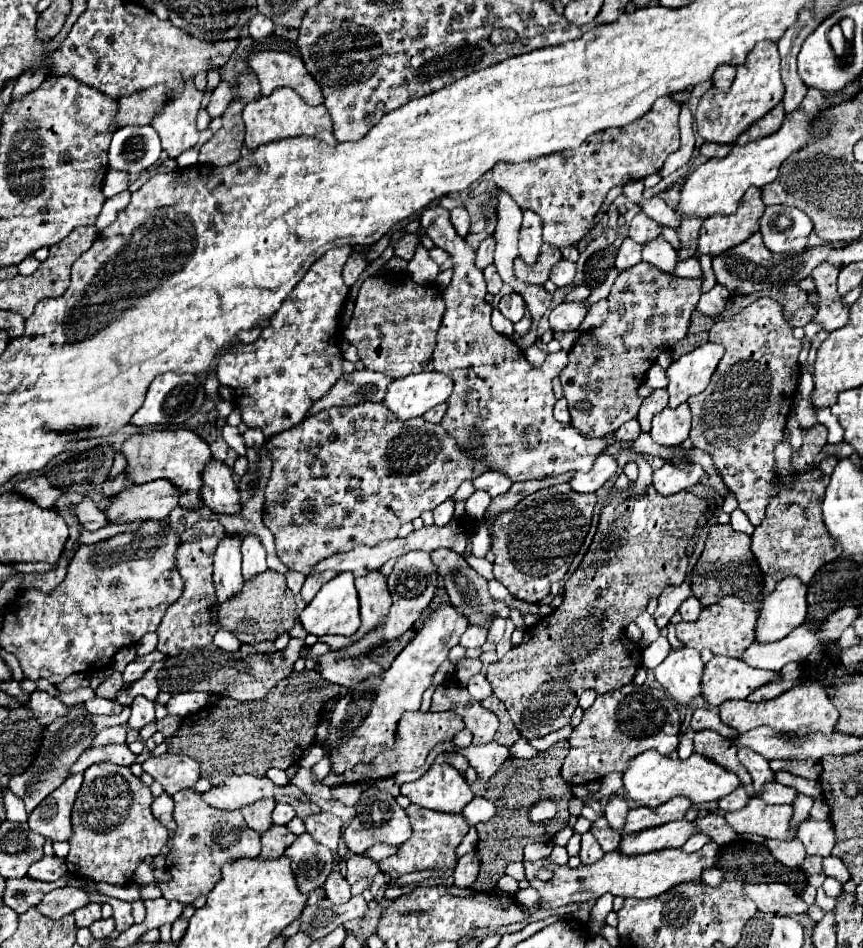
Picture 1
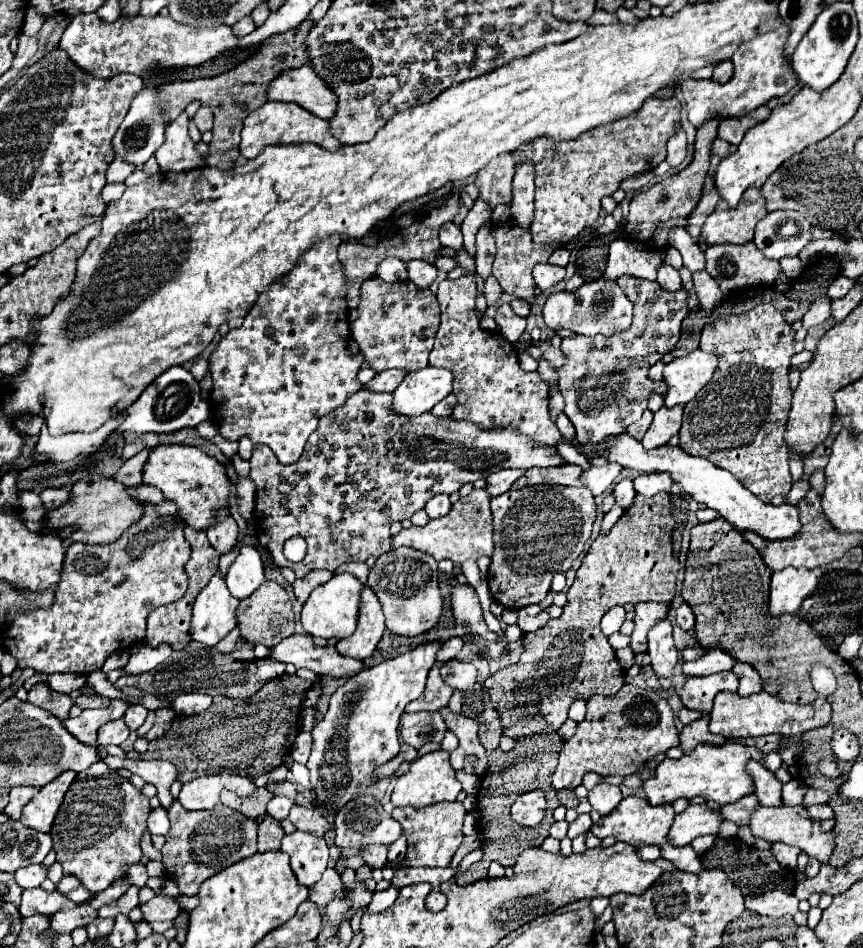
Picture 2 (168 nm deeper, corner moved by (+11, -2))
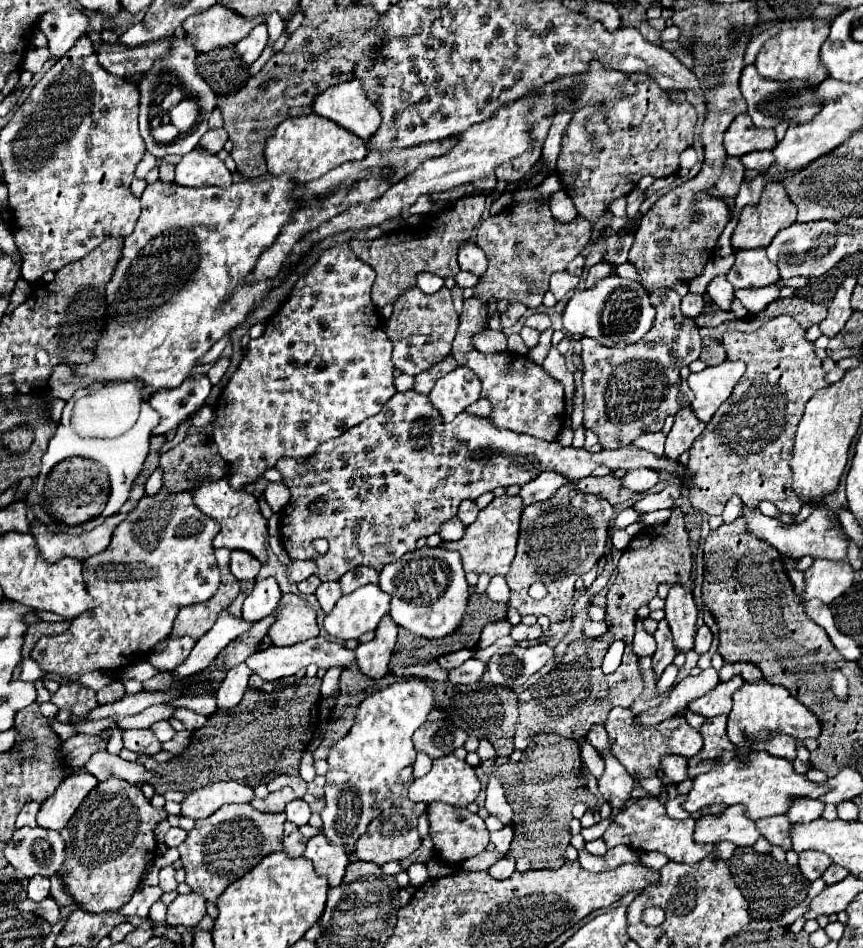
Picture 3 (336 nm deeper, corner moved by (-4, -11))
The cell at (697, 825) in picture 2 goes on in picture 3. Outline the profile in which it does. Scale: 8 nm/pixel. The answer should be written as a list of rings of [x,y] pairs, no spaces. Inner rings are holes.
[[[741,804],[727,806],[721,814],[701,816],[695,822],[695,842],[699,844],[719,844],[733,842],[735,846],[753,846],[761,836],[755,822],[749,820]]]

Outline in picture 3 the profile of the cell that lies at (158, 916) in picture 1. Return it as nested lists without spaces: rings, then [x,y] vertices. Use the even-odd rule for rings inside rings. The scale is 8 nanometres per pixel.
[[[191,892],[187,896],[177,896],[167,908],[167,922],[171,926],[195,926],[205,916],[205,898]]]

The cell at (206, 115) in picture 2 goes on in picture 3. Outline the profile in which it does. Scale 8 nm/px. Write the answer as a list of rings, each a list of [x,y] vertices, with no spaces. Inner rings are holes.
[[[211,128],[211,130],[207,130],[207,132],[203,134],[203,138],[201,138],[199,144],[201,144],[207,152],[217,154],[217,152],[223,148],[225,142],[227,142],[227,132],[225,132],[223,128]]]

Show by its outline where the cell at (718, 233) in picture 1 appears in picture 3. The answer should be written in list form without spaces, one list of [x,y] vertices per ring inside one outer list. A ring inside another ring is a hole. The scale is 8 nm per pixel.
[[[769,182],[757,206],[745,206],[731,236],[731,246],[739,248],[767,248],[781,228],[795,222],[797,208],[787,198],[781,182]]]

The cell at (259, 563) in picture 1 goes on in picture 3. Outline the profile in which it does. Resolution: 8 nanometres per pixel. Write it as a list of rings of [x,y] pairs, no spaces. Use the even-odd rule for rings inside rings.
[[[273,576],[257,580],[253,590],[249,592],[249,596],[243,602],[243,618],[251,620],[251,622],[263,620],[265,616],[269,616],[275,610],[279,598],[281,598],[281,590]]]

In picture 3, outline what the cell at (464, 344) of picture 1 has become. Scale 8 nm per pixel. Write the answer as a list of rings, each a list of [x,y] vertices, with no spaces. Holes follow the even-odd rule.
[[[469,298],[463,302],[463,312],[459,316],[459,330],[453,340],[451,356],[457,366],[471,368],[481,380],[481,398],[491,402],[491,414],[487,416],[495,428],[507,428],[521,434],[531,434],[547,442],[555,442],[561,426],[565,422],[565,396],[563,384],[553,380],[541,366],[523,356],[523,366],[515,366],[519,354],[515,352],[495,352],[483,354],[475,350],[473,336],[487,328],[487,306],[479,298]]]

